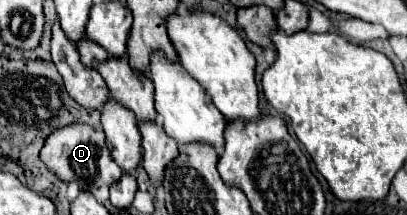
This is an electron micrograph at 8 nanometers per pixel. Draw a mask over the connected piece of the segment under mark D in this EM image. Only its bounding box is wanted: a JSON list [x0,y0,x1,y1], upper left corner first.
[41,124,123,190]

